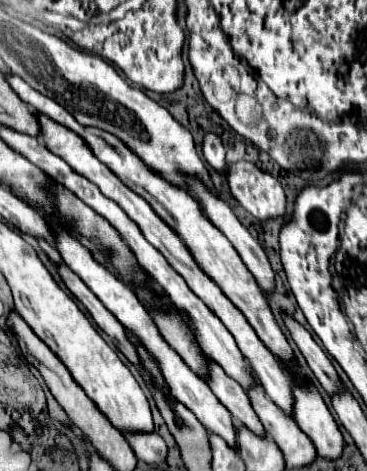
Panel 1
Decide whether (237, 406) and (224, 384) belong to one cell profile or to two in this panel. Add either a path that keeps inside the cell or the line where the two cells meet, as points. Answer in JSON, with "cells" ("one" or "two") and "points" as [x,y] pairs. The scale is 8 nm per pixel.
{"cells":"one","points":[[226,396]]}

